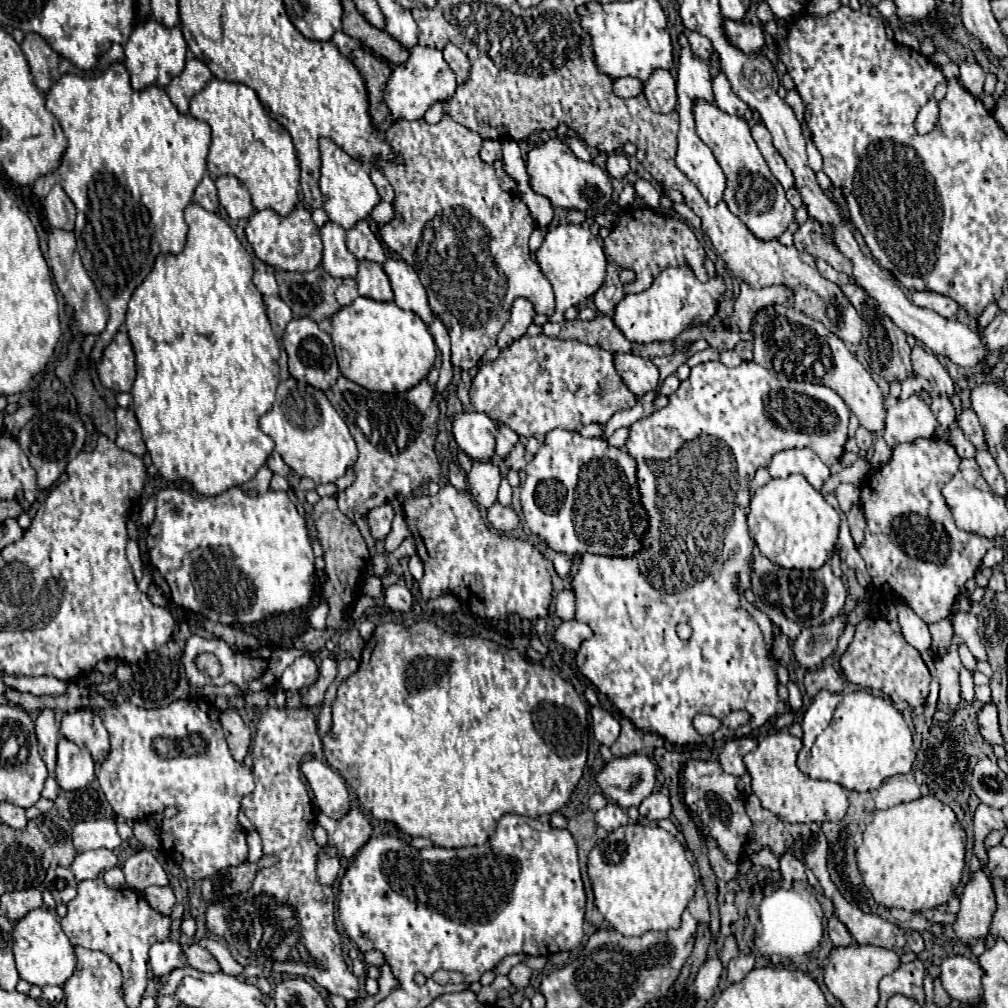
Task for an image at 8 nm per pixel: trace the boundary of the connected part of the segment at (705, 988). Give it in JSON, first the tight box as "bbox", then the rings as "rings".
{"bbox":[696,956,722,1000],"rings":[[[708,956],[708,960],[702,964],[696,976],[696,996],[698,998],[706,998],[706,1000],[712,998],[718,986],[718,980],[720,980],[720,972],[722,972],[722,964],[718,956]]]}

